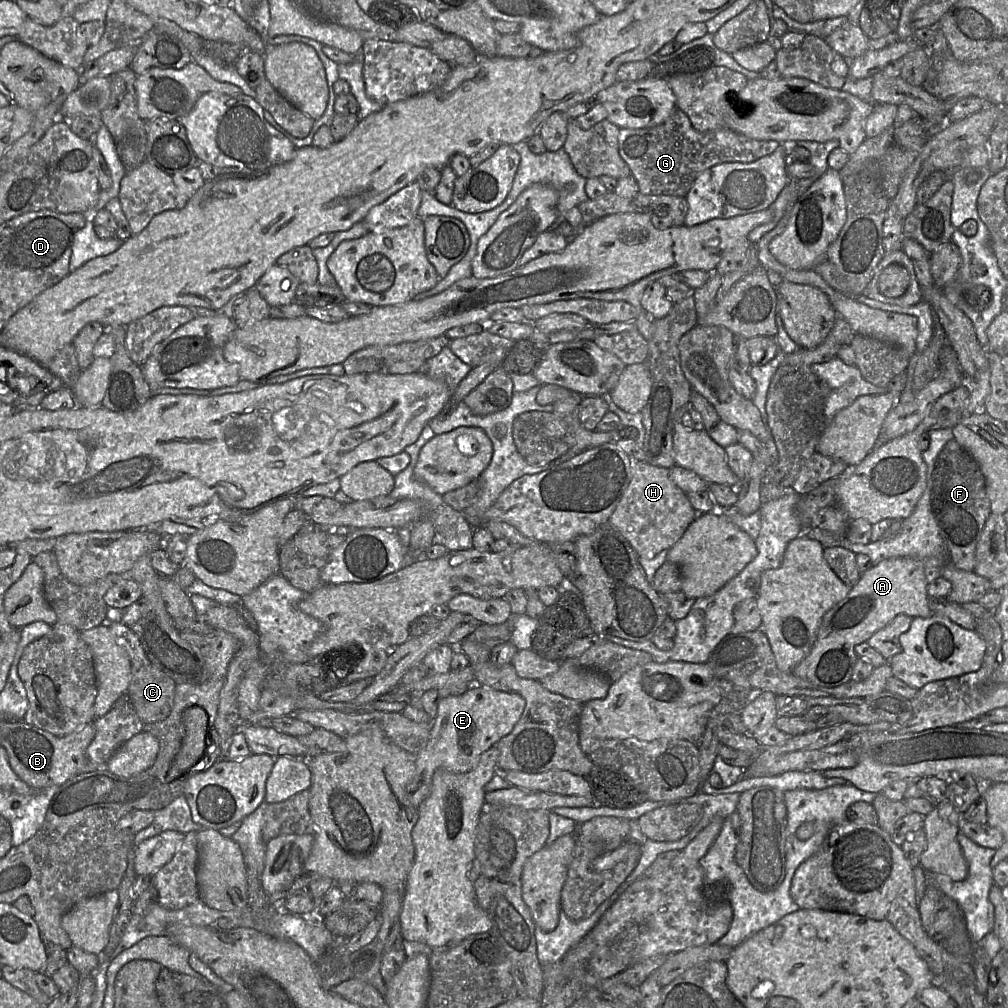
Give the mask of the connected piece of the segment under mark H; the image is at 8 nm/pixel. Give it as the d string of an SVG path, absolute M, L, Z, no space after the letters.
M631 457L631 480L608 520L642 558L652 559L662 550L671 549L697 517L687 495L671 480L669 471Z

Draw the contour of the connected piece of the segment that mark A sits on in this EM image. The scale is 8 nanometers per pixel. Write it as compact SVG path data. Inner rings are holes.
M896 557L873 565L861 574L846 598L823 616L810 653L793 669L793 674L821 687L837 687L849 682L858 658L856 645L867 642L898 615L912 618L934 615L928 605L927 587L924 562L921 560Z

